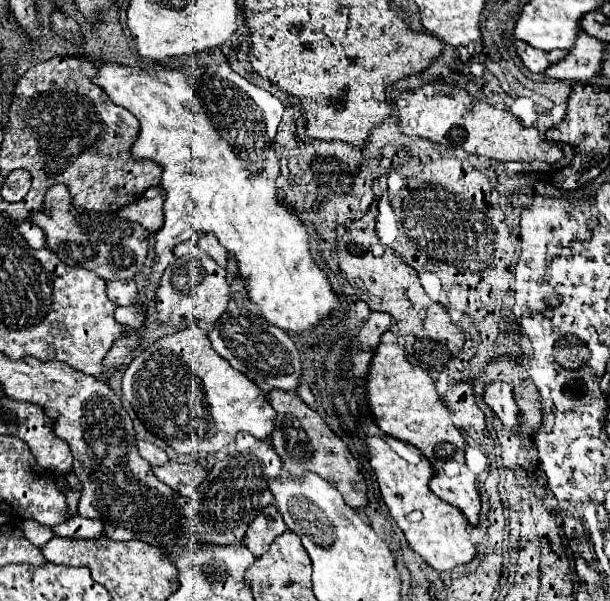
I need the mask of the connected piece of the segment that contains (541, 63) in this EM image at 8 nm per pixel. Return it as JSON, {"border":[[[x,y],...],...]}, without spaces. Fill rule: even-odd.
{"border":[[[517,40],[515,46],[517,46],[517,54],[521,56],[523,64],[525,64],[531,72],[543,72],[543,70],[547,70],[547,66],[553,66],[555,62],[563,60],[565,54],[567,54],[567,50],[551,50],[551,52],[537,50],[537,48],[521,42],[521,40]]]}

